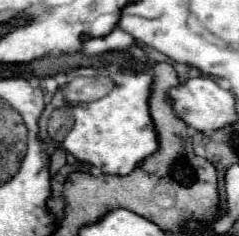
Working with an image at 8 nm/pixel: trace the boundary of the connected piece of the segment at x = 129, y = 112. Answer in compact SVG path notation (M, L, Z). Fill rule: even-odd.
M132 73L116 75L116 87L102 99L92 103L74 105L74 127L60 143L62 149L72 153L78 161L90 163L108 175L128 175L142 159L158 149L158 135L148 111L152 75Z

